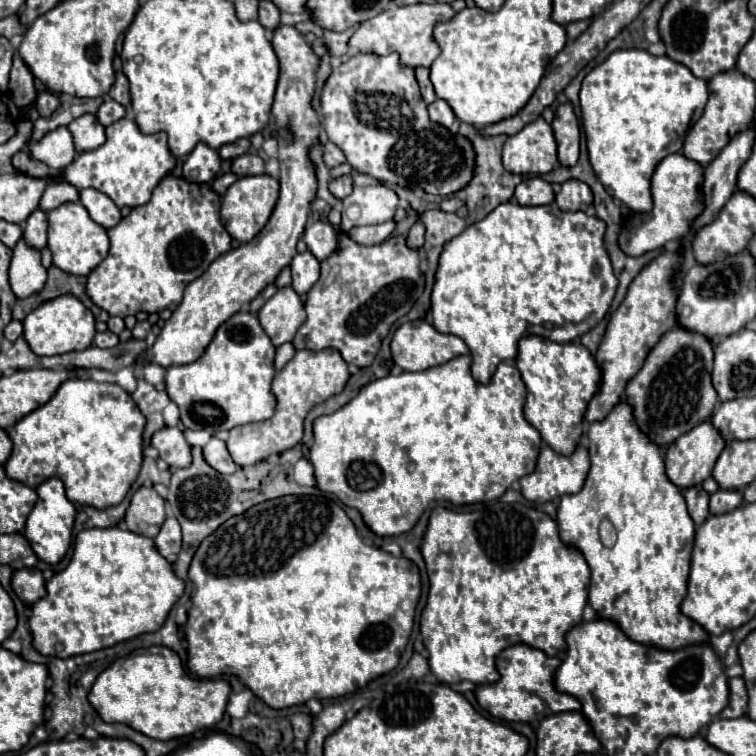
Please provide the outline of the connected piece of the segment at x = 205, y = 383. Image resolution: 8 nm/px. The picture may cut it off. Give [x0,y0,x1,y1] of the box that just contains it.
[166,312,274,430]

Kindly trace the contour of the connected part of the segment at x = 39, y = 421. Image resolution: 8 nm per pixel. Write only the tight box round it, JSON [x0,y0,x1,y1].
[4,378,146,508]

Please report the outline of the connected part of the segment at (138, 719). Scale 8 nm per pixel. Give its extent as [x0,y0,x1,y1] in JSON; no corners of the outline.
[88,646,228,740]

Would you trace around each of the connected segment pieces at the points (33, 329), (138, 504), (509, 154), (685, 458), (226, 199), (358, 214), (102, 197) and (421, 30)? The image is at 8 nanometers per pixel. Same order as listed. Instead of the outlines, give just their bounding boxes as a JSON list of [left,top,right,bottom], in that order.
[[24,294,96,356],[126,488,166,538],[502,118,558,174],[664,420,726,490],[220,174,280,242],[338,184,398,234],[80,188,122,230],[348,4,454,68]]

